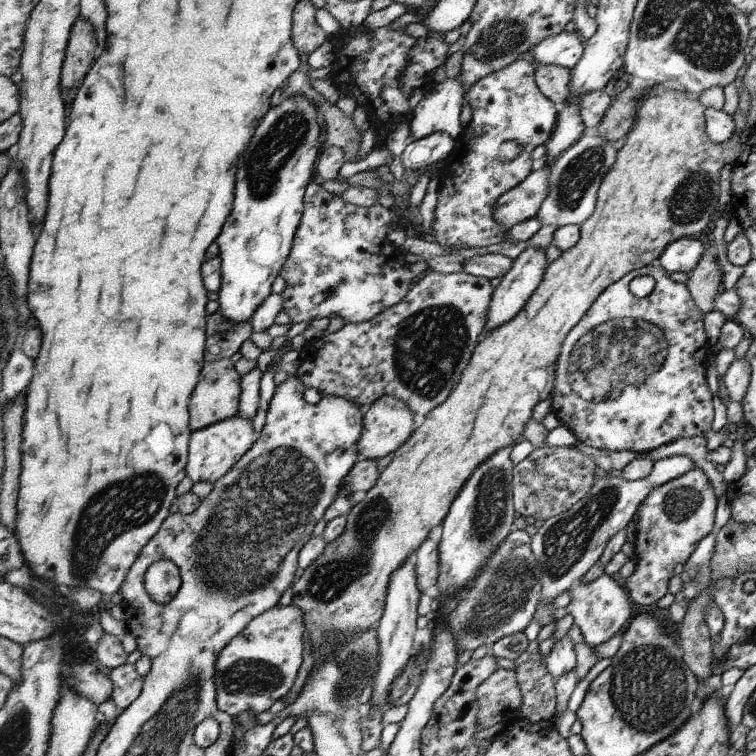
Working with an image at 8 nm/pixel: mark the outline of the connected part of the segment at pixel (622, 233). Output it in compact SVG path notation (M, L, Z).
M668 84L665 86L652 86L648 90L644 90L645 96L639 103L637 109L637 120L632 126L631 130L624 135L626 139L625 146L618 152L617 160L614 162L612 169L608 175L602 180L601 186L597 191L597 204L594 213L580 225L578 243L569 250L563 251L562 256L554 260L550 266L547 266L542 283L536 288L536 291L530 296L530 299L524 304L524 308L520 310L513 320L490 329L486 334L482 335L477 346L474 348L472 357L469 359L468 365L461 373L461 380L458 385L451 391L451 394L446 398L443 404L440 404L432 413L428 414L424 424L418 428L413 434L400 446L392 456L392 462L382 470L377 479L376 485L372 486L367 491L366 496L362 502L354 503L354 506L347 516L347 522L343 534L340 534L333 542L330 542L324 548L324 552L304 570L304 574L300 576L300 580L292 586L292 605L303 613L303 628L306 640L312 647L312 655L314 656L314 669L322 667L342 646L343 643L354 639L357 635L367 632L371 629L376 629L381 620L386 594L389 583L391 582L391 575L403 566L406 560L410 559L416 553L416 550L429 538L432 528L438 526L444 521L448 515L448 510L452 502L458 497L462 491L464 484L468 478L476 471L478 466L481 466L488 458L491 458L500 450L506 449L510 445L516 445L518 438L523 434L526 423L533 417L534 408L545 399L550 399L553 390L553 383L555 380L556 362L561 354L561 347L568 333L582 318L588 313L588 310L594 305L594 302L608 289L608 286L615 284L620 278L626 277L630 272L643 267L650 266L654 260L658 260L662 252L676 240L694 236L696 233L702 232L712 219L717 216L716 209L718 208L718 200L720 196L720 169L725 165L732 165L736 158L743 152L743 144L741 144L737 137L731 138L721 144L710 143L705 132L705 107L702 106L696 96L688 94L678 88Z

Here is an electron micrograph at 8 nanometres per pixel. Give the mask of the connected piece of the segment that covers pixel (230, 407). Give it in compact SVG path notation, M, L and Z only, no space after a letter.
M230 359L206 363L200 372L199 382L188 402L189 428L196 431L233 417L239 413L241 376Z

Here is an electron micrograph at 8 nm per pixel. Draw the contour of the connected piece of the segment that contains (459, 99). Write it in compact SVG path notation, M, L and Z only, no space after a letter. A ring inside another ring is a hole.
M459 76L429 86L424 98L413 110L408 142L422 139L437 131L448 134L456 141L463 130L466 94Z

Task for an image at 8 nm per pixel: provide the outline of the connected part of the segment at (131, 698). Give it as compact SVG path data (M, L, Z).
M129 663L118 666L110 672L114 693L112 700L119 711L132 706L142 693L142 678L137 674L135 666Z

